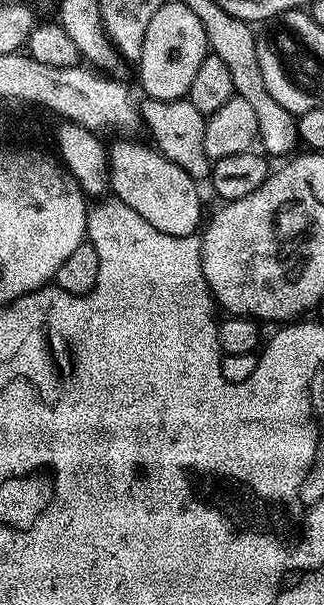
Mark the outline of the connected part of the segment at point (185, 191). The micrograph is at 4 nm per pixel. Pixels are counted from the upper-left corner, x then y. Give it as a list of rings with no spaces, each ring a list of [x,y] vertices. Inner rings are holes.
[[[117,141],[113,146],[108,146],[108,188],[111,193],[113,189],[112,196],[127,203],[131,211],[143,215],[143,219],[147,219],[151,227],[163,231],[163,235],[194,236],[203,225],[198,182],[191,175],[187,175],[183,167],[175,167],[175,163],[158,153],[156,148],[145,145],[140,145],[137,141]]]

